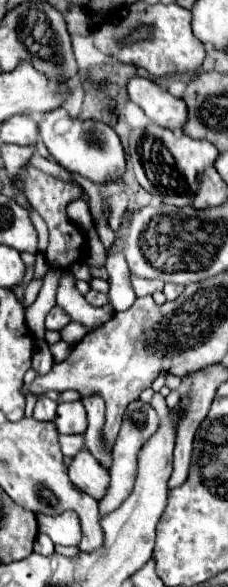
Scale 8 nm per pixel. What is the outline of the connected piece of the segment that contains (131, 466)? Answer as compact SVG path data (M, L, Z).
M131 402L123 414L123 424L121 424L121 430L117 434L117 440L111 448L111 456L113 456L113 466L111 466L111 484L109 484L109 492L107 496L99 502L99 512L101 516L107 516L109 512L113 512L127 496L129 496L129 490L133 486L133 480L135 480L135 474L137 474L137 454L141 450L141 446L151 438L151 434L157 430L159 426L159 416L157 412L145 404L145 402Z

